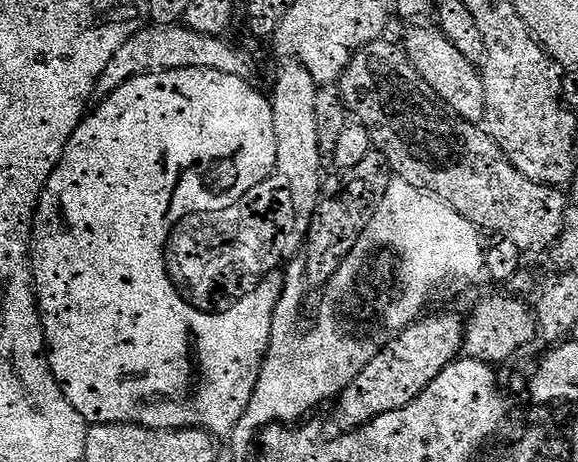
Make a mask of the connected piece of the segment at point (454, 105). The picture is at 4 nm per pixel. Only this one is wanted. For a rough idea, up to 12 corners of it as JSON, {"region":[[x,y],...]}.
{"region":[[437,27],[406,36],[412,71],[467,124],[486,119],[482,73]]}

